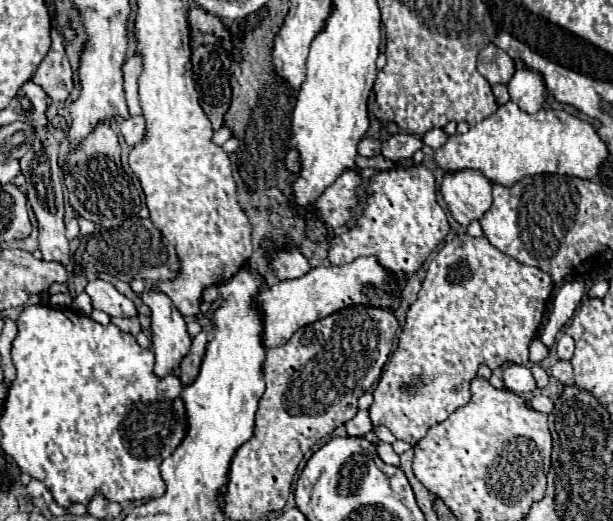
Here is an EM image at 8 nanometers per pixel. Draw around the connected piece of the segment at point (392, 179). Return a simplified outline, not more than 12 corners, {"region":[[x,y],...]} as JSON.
{"region":[[425,165],[373,177],[333,265],[375,255],[407,277],[449,223]]}

